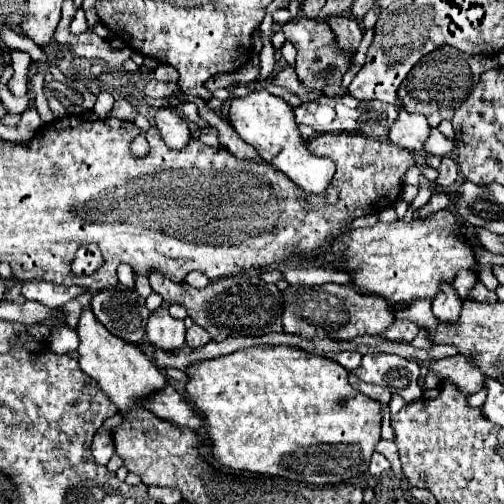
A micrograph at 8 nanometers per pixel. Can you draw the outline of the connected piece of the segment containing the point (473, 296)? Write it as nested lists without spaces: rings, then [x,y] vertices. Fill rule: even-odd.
[[[477,279],[475,287],[469,291],[467,299],[471,299],[471,301],[479,301],[479,303],[495,303],[495,301],[497,301],[497,293],[495,293],[495,291],[489,291],[489,289]]]

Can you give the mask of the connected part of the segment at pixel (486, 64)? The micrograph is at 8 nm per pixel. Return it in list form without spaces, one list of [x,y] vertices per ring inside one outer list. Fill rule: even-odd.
[[[441,47],[429,55],[425,55],[413,71],[401,83],[397,95],[403,103],[403,109],[409,113],[421,113],[427,117],[431,127],[437,127],[441,121],[451,121],[455,109],[469,97],[471,89],[479,83],[481,75],[487,69],[497,69],[497,57],[467,57],[451,47]]]

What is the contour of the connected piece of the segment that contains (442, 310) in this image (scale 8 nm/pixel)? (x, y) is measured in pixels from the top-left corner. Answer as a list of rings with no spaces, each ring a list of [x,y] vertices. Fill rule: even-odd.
[[[441,285],[441,291],[433,299],[433,313],[439,321],[457,321],[463,299],[453,285]]]

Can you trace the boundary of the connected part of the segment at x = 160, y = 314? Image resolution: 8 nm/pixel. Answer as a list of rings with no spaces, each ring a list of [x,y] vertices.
[[[167,307],[151,311],[147,321],[147,339],[153,347],[173,351],[185,347],[185,325],[179,319],[173,319]]]

